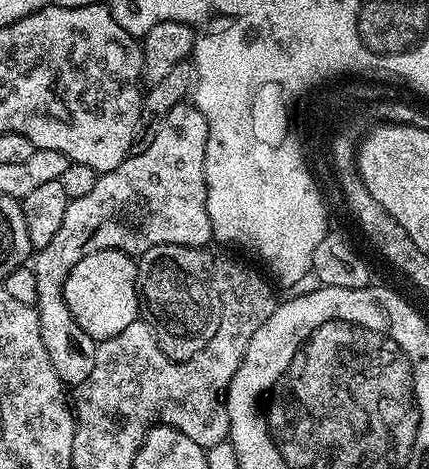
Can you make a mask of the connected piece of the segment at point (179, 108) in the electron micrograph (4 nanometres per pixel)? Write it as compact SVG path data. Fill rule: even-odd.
M192 102L175 105L161 119L155 141L143 153L130 154L115 169L98 174L91 193L70 199L67 213L63 213L63 225L59 225L54 239L36 252L31 266L35 285L39 285L36 305L39 334L43 336L47 357L51 357L51 365L66 388L75 389L87 381L97 352L98 340L79 329L79 321L71 317L71 309L67 309L63 297L67 273L83 257L100 251L140 253L155 245L210 246L213 230L207 213L205 184L208 136L207 121Z

